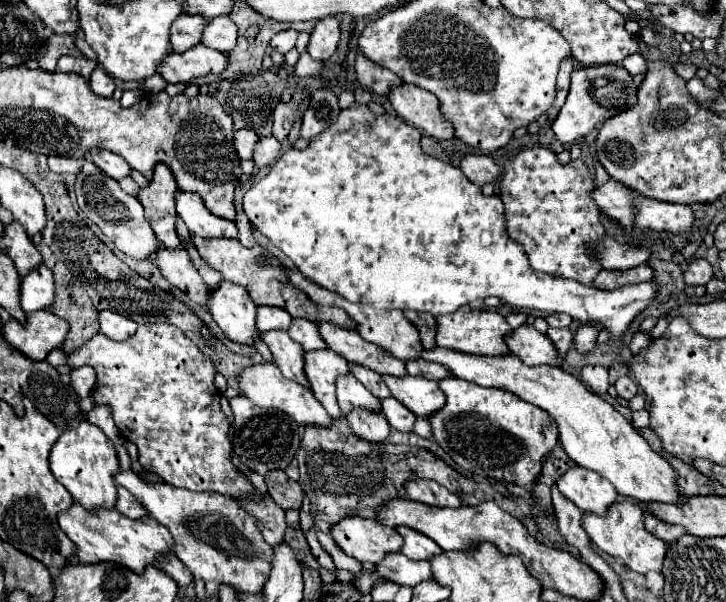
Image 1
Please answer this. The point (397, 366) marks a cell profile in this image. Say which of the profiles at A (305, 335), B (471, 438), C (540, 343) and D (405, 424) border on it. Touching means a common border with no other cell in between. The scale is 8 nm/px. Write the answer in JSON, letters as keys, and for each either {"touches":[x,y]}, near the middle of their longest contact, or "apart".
{"A":{"touches":[320,335]},"B":"apart","C":"apart","D":"apart"}

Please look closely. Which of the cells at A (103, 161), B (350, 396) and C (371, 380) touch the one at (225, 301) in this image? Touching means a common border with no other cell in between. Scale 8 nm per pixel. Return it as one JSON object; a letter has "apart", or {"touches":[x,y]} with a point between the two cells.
{"A":"apart","B":"apart","C":"apart"}

